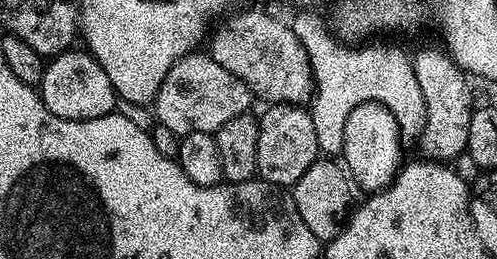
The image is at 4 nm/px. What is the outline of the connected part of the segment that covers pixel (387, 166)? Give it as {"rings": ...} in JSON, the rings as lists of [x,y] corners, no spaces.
{"rings":[[[371,103],[356,106],[348,115],[341,155],[346,156],[345,167],[353,183],[363,188],[363,193],[373,194],[387,188],[398,175],[398,170],[404,163],[401,142],[403,143],[397,122],[384,105]]]}

